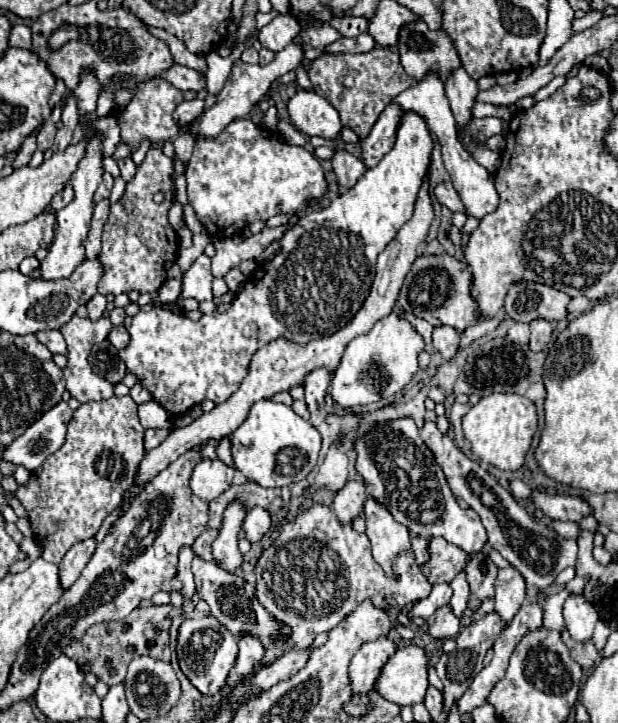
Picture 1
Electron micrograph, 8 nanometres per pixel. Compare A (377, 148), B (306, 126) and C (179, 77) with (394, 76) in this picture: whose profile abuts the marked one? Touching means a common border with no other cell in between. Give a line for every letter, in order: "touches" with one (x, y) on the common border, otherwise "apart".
A: touches (375, 121)
B: touches (330, 105)
C: apart

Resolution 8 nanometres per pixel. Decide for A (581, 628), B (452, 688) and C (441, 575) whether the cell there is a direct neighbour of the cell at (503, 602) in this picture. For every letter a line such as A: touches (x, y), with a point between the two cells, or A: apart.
A: apart
B: touches (499, 618)
C: apart

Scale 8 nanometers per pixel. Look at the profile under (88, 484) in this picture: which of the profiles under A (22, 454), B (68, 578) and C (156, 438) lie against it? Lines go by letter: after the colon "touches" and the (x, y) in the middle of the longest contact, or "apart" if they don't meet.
A: touches (59, 447)
B: touches (72, 546)
C: touches (144, 440)

